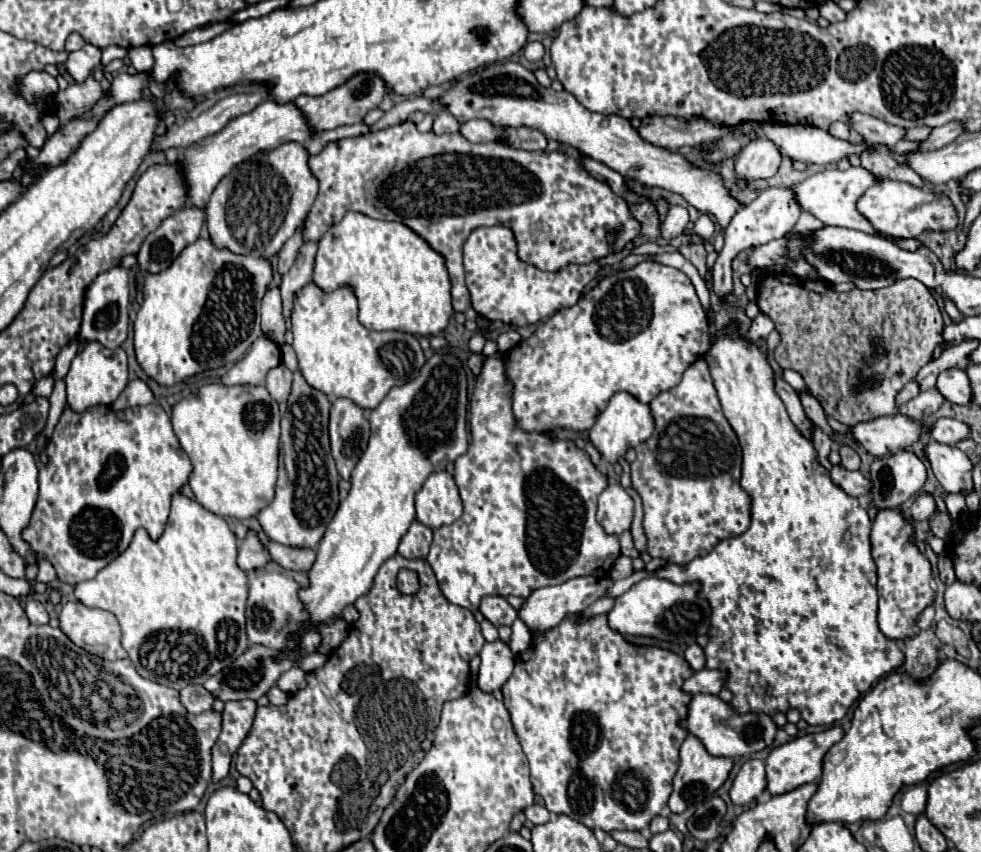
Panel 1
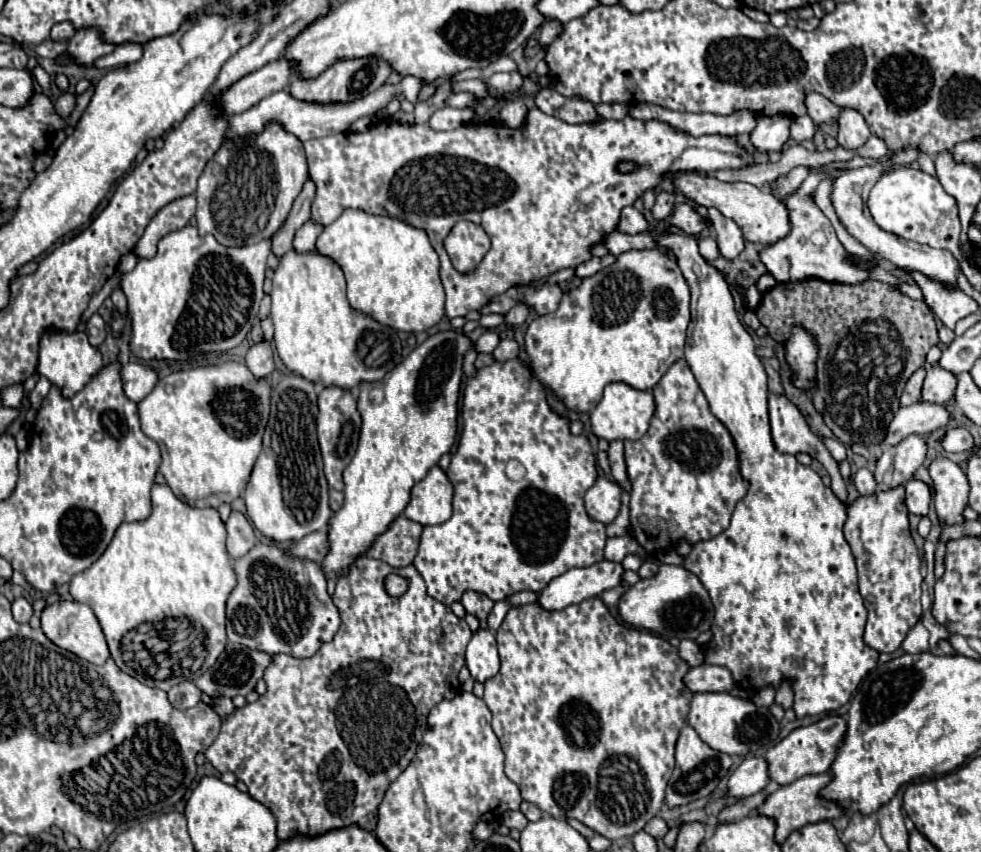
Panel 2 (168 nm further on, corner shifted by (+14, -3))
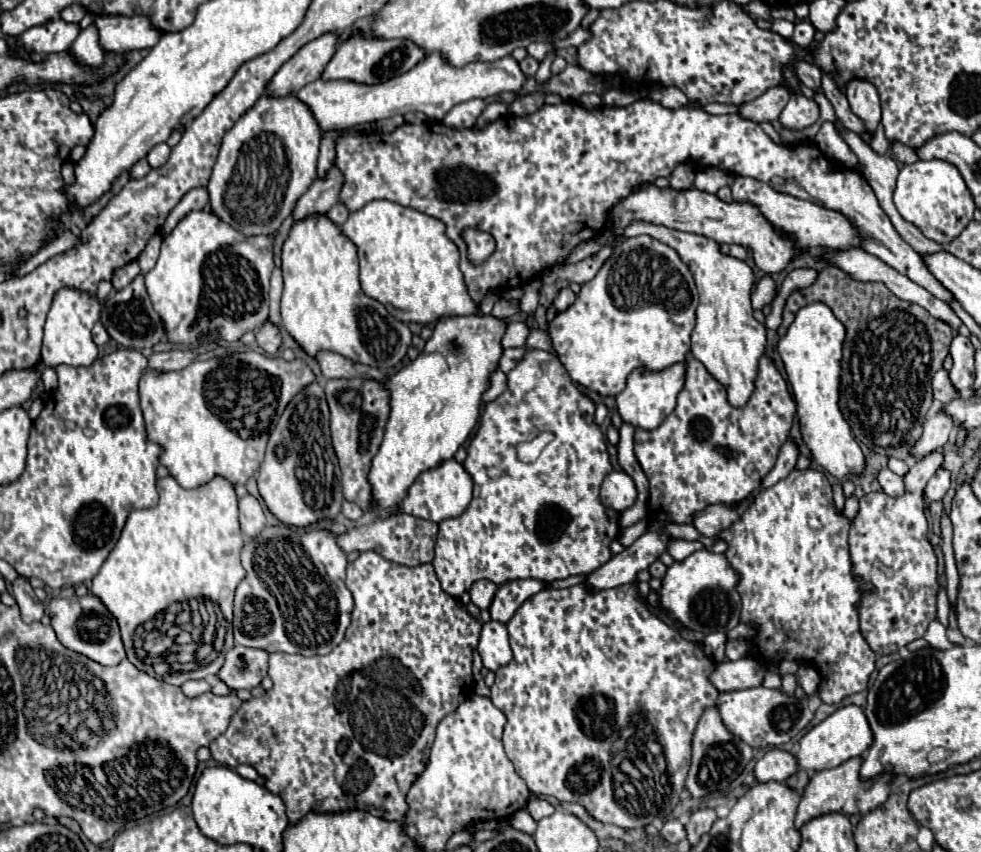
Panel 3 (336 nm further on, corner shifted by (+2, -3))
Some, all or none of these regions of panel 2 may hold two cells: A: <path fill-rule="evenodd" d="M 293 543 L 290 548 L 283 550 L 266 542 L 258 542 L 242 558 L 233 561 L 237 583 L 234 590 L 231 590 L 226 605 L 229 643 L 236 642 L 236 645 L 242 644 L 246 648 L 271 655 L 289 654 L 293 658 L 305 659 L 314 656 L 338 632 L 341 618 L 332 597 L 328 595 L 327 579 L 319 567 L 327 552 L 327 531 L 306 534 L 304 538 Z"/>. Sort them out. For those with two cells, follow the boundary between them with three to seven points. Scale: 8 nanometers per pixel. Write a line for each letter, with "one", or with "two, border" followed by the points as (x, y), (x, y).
A: two, border (283, 550), (294, 557), (318, 563)

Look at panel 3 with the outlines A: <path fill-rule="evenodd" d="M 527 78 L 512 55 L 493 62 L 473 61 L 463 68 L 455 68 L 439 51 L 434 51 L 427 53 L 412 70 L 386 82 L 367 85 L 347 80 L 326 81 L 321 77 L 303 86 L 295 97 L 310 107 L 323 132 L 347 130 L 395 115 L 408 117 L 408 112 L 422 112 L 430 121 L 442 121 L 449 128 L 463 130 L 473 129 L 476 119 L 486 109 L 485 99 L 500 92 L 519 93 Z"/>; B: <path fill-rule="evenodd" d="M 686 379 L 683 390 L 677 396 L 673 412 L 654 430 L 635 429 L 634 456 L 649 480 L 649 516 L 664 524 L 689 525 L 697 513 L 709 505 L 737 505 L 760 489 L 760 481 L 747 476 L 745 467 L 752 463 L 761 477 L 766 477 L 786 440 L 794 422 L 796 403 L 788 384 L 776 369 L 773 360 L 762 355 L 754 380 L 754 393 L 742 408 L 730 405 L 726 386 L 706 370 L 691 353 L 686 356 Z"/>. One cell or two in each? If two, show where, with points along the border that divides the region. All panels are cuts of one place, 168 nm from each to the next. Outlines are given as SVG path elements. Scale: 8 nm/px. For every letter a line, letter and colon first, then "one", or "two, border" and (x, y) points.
A: two, border (484, 99), (474, 97), (457, 103), (440, 120)
B: one

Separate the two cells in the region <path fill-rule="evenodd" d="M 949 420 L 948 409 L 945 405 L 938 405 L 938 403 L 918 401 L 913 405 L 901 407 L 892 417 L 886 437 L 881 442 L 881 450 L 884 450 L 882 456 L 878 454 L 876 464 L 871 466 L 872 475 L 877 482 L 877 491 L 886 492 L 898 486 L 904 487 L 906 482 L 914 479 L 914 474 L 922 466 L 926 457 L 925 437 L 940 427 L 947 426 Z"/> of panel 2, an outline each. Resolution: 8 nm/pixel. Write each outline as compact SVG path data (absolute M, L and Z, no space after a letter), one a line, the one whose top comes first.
M918 401L903 406L892 417L881 446L897 446L911 435L925 439L940 427L947 426L949 420L950 413L945 405Z
M911 435L897 446L882 446L882 456L878 454L876 464L871 466L877 482L877 491L886 492L914 479L916 471L924 463L927 444L921 436Z

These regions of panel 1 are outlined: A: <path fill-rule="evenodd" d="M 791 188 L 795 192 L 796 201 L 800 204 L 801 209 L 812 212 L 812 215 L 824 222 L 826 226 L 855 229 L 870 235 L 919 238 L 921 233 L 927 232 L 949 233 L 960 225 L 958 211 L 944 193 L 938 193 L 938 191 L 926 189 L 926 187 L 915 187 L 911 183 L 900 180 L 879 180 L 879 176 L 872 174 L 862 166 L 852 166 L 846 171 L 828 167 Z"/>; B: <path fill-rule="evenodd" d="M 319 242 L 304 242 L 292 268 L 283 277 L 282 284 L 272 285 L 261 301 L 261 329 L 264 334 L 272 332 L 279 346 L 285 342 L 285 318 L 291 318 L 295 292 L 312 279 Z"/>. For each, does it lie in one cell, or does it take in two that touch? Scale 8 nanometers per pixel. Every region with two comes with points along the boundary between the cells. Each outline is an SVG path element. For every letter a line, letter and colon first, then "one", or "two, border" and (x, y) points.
A: two, border (879, 181), (870, 186), (861, 195), (856, 203), (856, 207), (882, 234)
B: two, border (278, 285), (282, 302), (284, 318)

